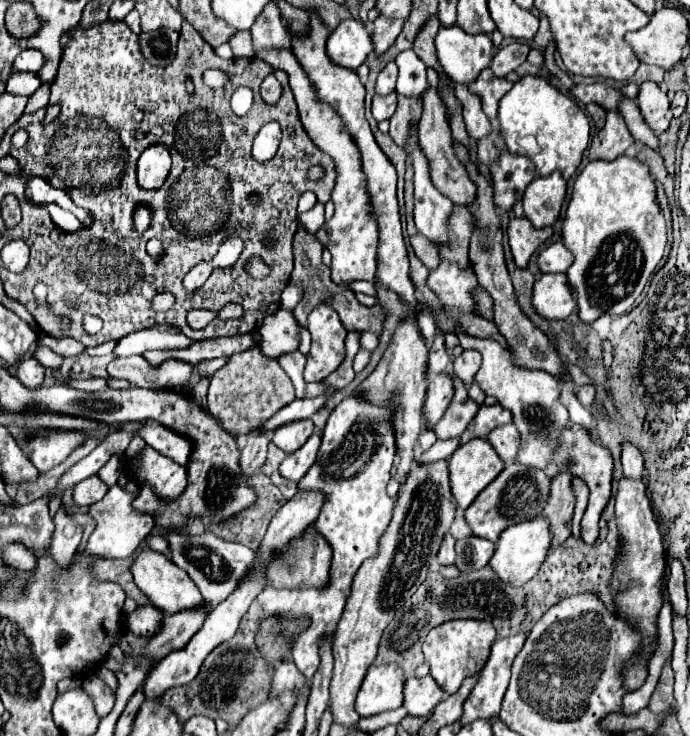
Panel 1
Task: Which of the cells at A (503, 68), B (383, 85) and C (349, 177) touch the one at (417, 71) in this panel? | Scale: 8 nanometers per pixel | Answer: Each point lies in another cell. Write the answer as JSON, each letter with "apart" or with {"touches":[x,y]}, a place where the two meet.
{"A":"apart","B":{"touches":[396,75]},"C":"apart"}

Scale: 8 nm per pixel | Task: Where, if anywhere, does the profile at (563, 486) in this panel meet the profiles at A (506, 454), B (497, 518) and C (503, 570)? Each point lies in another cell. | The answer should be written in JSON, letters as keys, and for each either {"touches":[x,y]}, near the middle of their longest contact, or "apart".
{"A":"apart","B":{"touches":[548,497]},"C":{"touches":[549,529]}}

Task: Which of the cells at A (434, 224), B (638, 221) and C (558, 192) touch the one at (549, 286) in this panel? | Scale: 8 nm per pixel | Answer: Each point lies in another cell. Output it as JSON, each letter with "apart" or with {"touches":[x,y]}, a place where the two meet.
{"A":"apart","B":{"touches":[571,289]},"C":"apart"}

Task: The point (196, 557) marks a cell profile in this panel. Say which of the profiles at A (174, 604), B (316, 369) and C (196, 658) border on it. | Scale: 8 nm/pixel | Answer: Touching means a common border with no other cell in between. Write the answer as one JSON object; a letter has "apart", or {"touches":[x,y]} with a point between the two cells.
{"A":{"touches":[189,577]},"B":"apart","C":{"touches":[235,590]}}

